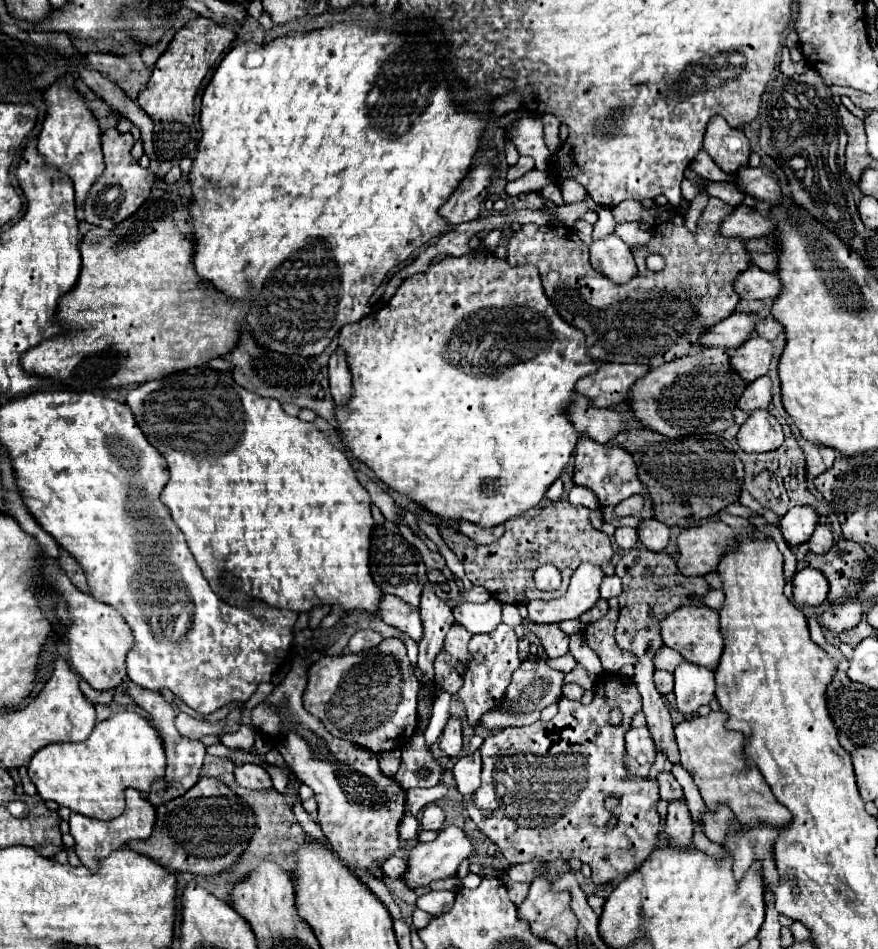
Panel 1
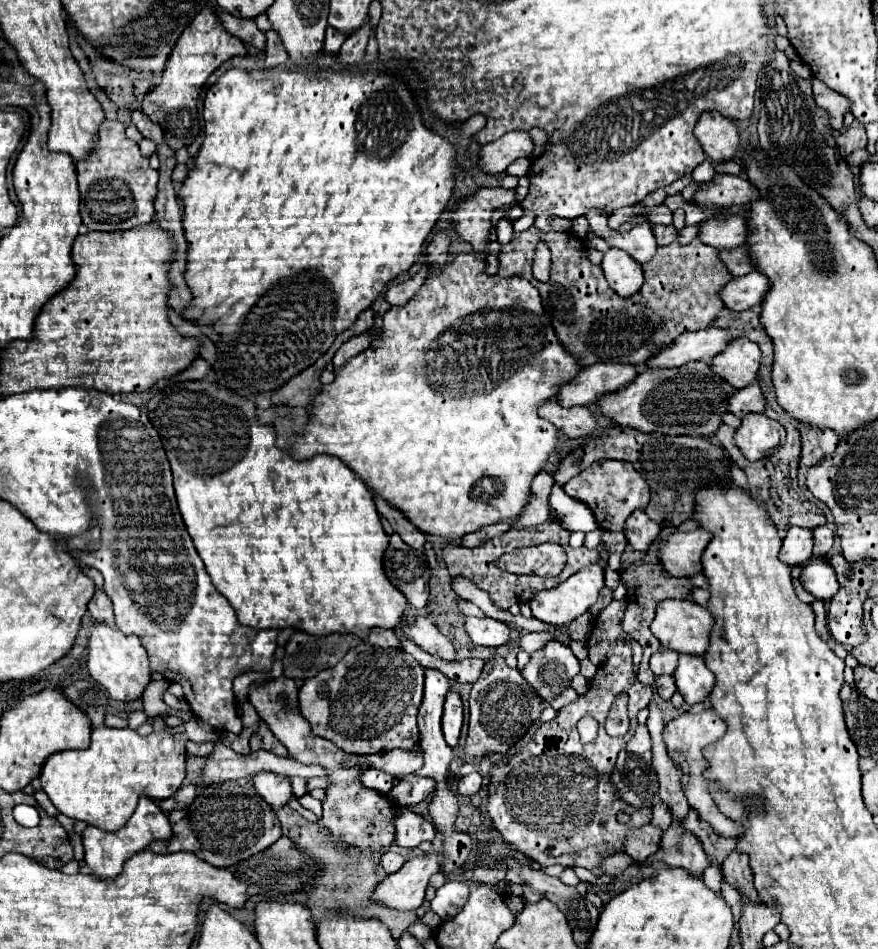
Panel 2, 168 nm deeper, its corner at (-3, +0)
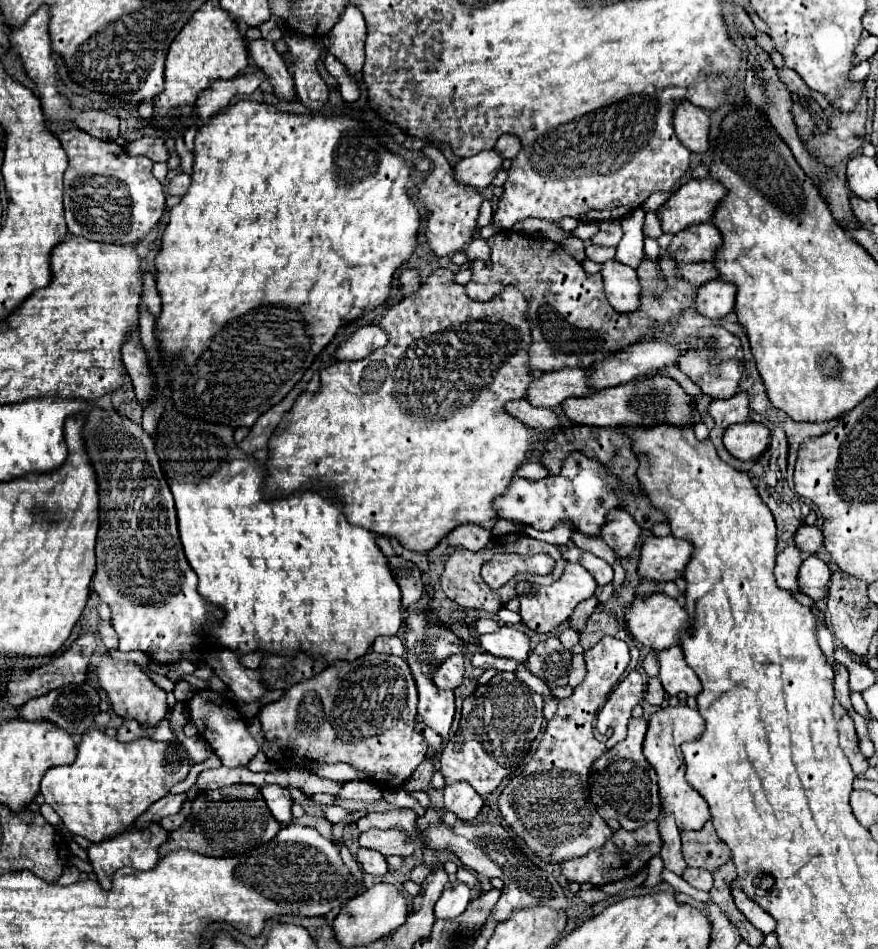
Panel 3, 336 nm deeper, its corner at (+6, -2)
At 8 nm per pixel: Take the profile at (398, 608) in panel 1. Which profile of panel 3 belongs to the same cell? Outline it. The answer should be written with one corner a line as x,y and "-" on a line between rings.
452,654
448,656
434,672
432,672
432,680
438,688
458,688
462,684
462,676
464,676
464,656
462,654

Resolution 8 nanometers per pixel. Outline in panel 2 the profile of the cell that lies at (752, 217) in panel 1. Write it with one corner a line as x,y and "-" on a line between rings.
729,214
723,218
709,218
699,226
699,240
717,250
729,250
743,246
747,240
747,222
739,214

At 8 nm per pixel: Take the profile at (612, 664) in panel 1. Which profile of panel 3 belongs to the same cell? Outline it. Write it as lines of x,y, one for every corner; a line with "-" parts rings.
600,610
600,612
594,612
588,620
588,626
586,630
580,634
580,644
584,650
590,650
600,638
602,634
612,634
612,636
618,636
622,638
628,646
630,646
630,654
632,654
632,668
636,666
638,662
638,648
636,648
636,642
634,638
628,634
628,630
616,620
614,614
606,612
606,610

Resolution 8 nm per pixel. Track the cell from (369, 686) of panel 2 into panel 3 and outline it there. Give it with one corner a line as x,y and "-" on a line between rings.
366,652
362,658
354,660
354,662
340,662
336,660
334,664
326,666
316,678
310,678
310,680
304,680
296,686
292,686
278,702
272,702
268,706
264,706
264,710
260,710
258,714
258,720
262,724
262,730
264,730
264,754
268,760
274,760
280,768
292,768
292,766
302,766
306,764
308,760
318,760
318,762
348,762
348,764
354,764
356,768
362,768
370,774
374,774
374,780
378,782
378,788
380,790
390,790
390,788
398,788
414,770
416,766
424,760
426,756
426,742
424,738
420,738
420,734
416,734
412,730
412,722
416,720
416,704
418,704
418,692
416,692
416,682
412,678
412,672
410,672
410,666
404,658
398,658
398,656
388,656
388,654
378,654
378,652

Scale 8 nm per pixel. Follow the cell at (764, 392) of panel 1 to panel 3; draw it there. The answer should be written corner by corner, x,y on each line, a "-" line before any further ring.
736,392
728,400
712,400
708,412
716,420
716,424
722,428
728,428
736,422
748,422
748,414
750,414
748,394

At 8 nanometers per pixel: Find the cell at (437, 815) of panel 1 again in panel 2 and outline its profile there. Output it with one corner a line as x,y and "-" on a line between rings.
397,808
395,816
395,844
403,848
415,848
425,840
433,840
435,826
409,808

